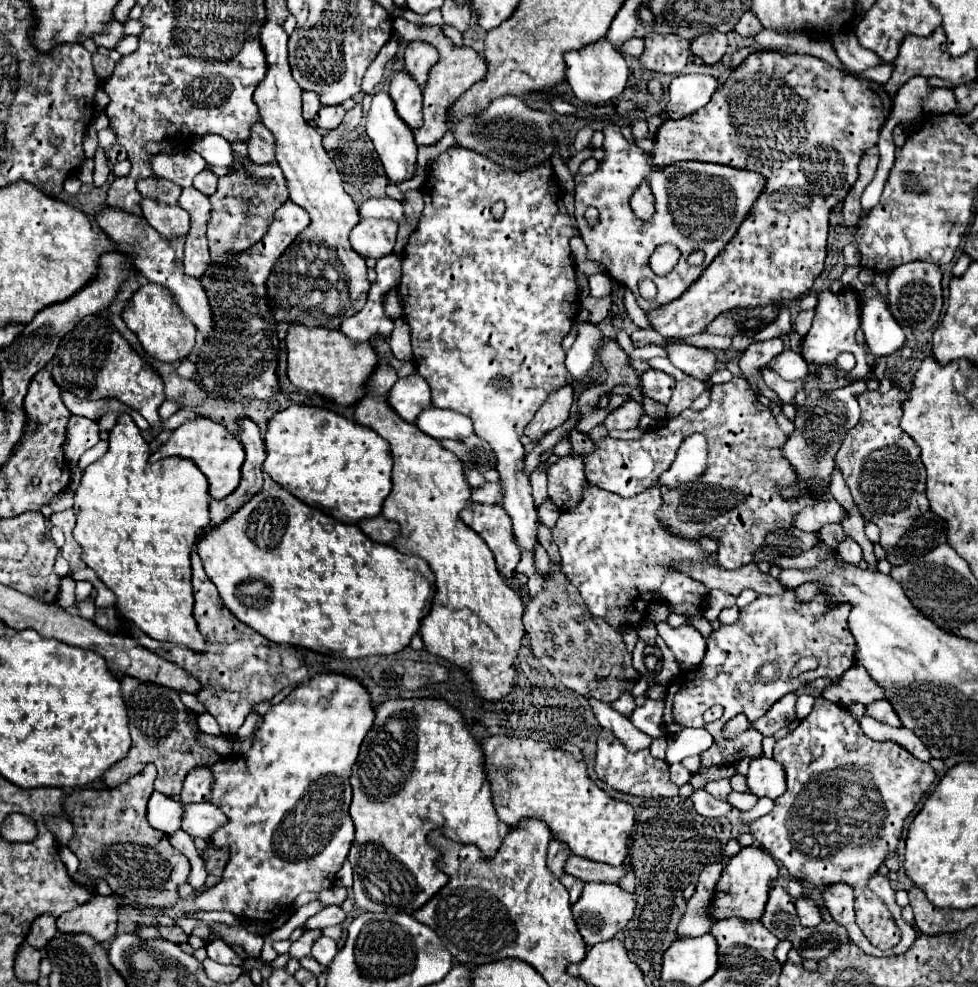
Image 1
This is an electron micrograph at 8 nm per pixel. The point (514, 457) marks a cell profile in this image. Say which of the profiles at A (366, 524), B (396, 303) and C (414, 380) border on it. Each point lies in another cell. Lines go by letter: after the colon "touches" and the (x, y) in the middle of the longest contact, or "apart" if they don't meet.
A: apart
B: touches (402, 301)
C: touches (427, 384)

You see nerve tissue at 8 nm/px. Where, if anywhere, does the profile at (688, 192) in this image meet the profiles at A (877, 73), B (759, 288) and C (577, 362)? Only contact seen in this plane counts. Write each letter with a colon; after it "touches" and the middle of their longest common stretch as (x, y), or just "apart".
A: apart
B: touches (738, 226)
C: apart

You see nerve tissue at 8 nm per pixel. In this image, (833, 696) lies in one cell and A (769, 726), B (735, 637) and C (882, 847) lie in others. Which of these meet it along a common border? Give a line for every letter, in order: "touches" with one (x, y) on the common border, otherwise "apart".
A: apart
B: touches (846, 670)
C: touches (833, 703)

